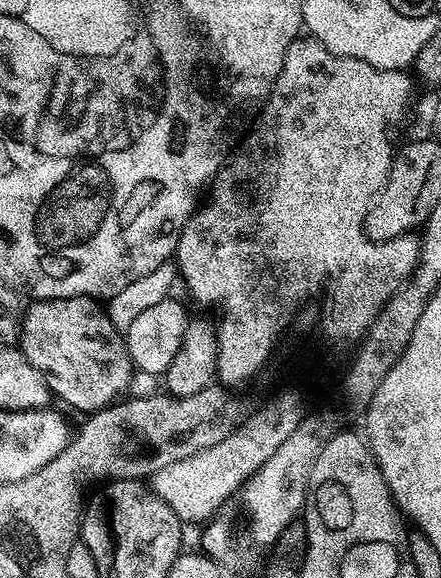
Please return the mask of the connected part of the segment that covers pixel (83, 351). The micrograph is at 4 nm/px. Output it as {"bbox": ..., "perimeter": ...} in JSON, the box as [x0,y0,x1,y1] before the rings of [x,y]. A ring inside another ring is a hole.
{"bbox":[19,295,135,413],"perimeter":[[[76,295],[66,299],[43,299],[30,304],[21,327],[19,349],[27,361],[31,361],[31,365],[41,371],[46,385],[56,398],[58,395],[67,406],[77,411],[92,413],[118,402],[130,390],[135,368],[129,360],[125,336],[117,331],[109,320],[108,310],[98,300],[88,295]]]}

